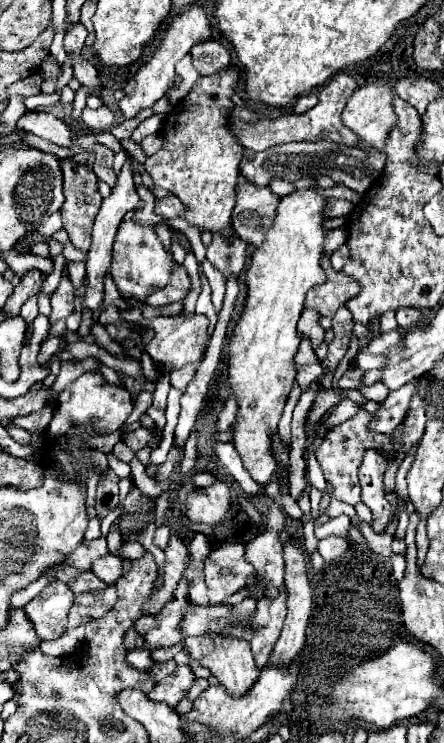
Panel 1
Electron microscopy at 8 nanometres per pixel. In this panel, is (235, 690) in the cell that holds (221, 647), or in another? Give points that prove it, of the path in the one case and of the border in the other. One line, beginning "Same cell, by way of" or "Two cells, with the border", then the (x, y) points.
Same cell, by way of (234, 689)

